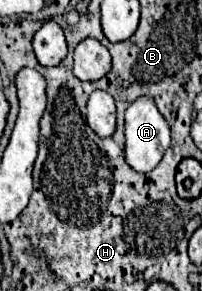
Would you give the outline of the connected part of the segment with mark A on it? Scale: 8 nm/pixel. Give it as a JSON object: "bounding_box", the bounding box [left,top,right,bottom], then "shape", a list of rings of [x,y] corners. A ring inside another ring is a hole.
{"bounding_box":[125,97,169,173],"shape":[[[151,97],[135,99],[125,111],[125,161],[137,173],[153,171],[169,147],[169,125],[157,111]]]}

